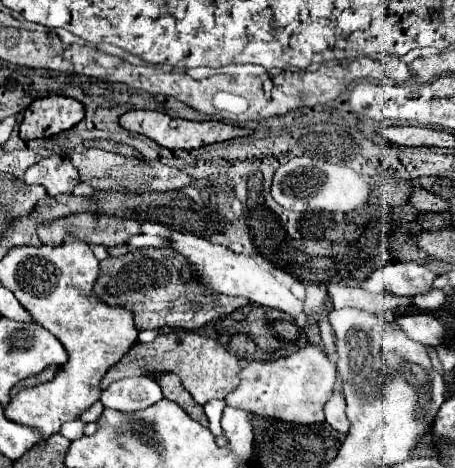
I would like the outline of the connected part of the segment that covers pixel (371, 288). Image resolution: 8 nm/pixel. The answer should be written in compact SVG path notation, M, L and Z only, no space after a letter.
M414 262L388 263L374 271L360 287L368 293L394 293L402 297L414 297L432 289L436 273Z

